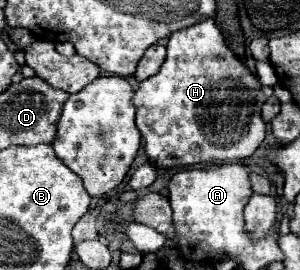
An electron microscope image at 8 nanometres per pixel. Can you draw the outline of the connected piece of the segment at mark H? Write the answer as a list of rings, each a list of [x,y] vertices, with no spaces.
[[[212,18],[174,32],[168,40],[168,56],[160,72],[140,82],[132,98],[136,106],[136,126],[146,142],[148,160],[158,168],[184,168],[198,162],[252,156],[266,136],[266,124],[260,118],[260,106],[266,102],[266,96],[260,86],[258,76],[254,76],[226,46]]]

